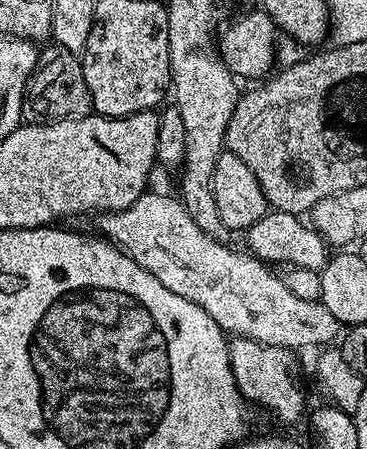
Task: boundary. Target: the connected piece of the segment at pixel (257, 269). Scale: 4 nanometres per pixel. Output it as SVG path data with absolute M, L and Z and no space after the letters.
M146 192L139 196L139 200L135 200L135 204L131 204L125 210L110 210L102 213L96 219L97 226L102 235L108 238L114 245L121 247L125 253L130 254L135 260L135 264L139 264L139 268L147 268L147 272L151 272L151 276L155 276L155 280L159 280L159 284L163 284L163 288L168 288L170 292L175 292L175 296L183 296L183 300L191 300L191 304L199 304L199 308L203 308L203 312L207 312L207 316L211 316L211 320L215 320L215 324L219 324L221 329L229 336L240 336L243 338L253 338L256 342L260 342L267 346L281 346L284 350L292 350L300 352L308 346L317 346L316 348L325 348L330 344L338 341L339 335L342 333L343 327L339 320L335 320L335 316L331 316L331 312L327 312L327 308L322 302L315 300L299 300L299 296L295 296L295 292L291 292L291 288L287 288L284 279L279 275L272 274L270 267L262 262L259 258L254 258L248 252L240 254L237 250L232 250L220 238L212 238L207 232L203 232L203 228L199 228L199 224L195 224L195 220L191 220L191 212L187 212L187 208L181 203L180 197L169 194L152 194Z

